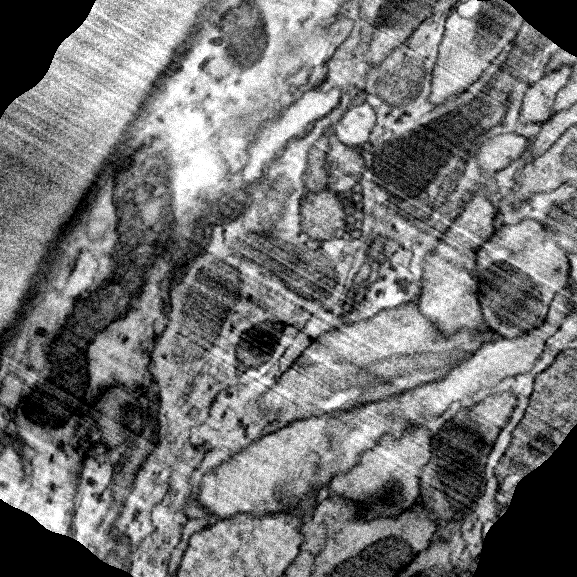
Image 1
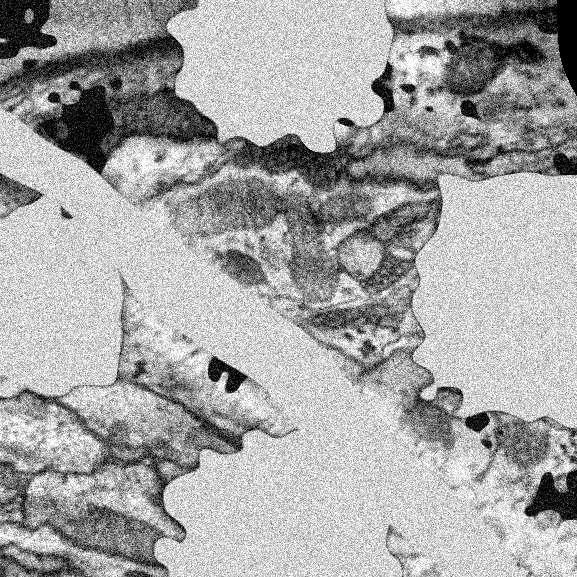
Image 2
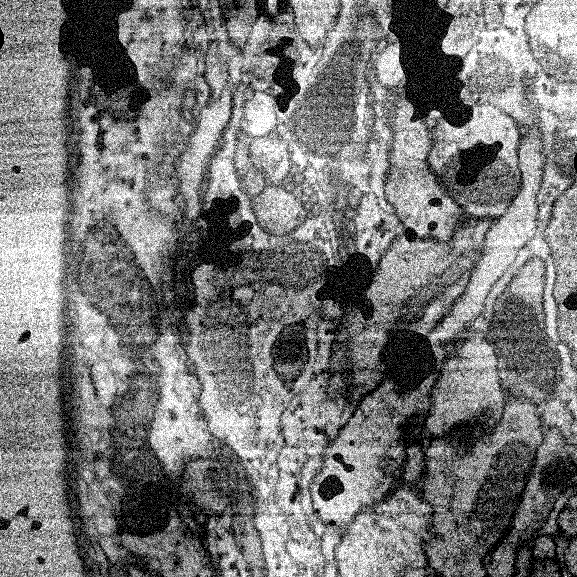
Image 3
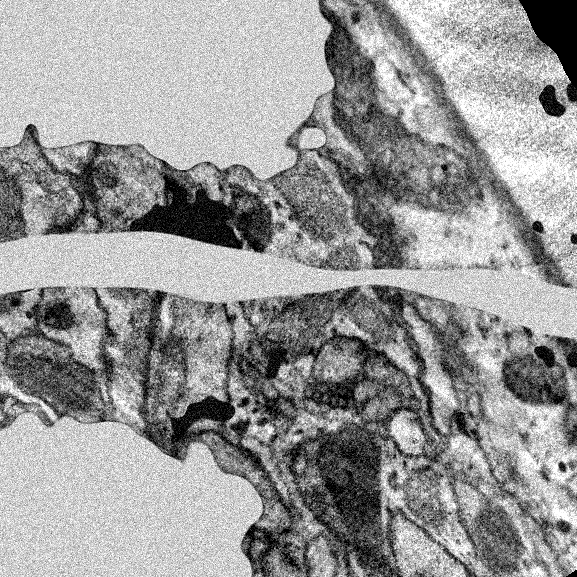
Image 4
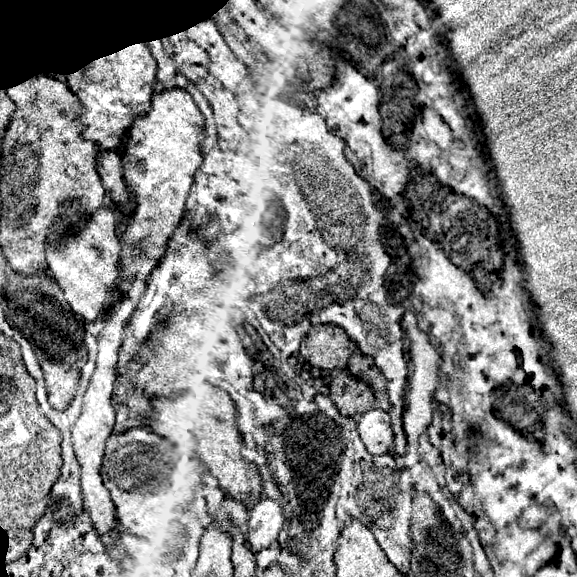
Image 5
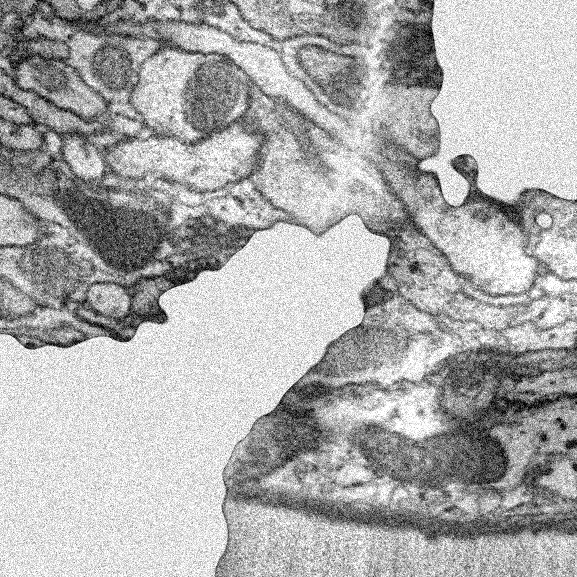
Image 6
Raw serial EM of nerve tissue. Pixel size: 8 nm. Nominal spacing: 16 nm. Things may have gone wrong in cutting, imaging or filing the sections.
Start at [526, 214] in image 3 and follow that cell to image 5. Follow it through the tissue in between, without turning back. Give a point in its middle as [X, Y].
[158, 160]

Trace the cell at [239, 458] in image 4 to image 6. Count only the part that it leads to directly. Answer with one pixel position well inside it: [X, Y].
[229, 155]

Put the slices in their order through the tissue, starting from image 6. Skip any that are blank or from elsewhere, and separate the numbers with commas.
6, 5, 3, 2, 1, 4

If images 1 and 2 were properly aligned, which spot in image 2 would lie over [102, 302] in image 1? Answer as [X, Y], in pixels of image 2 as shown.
[178, 114]

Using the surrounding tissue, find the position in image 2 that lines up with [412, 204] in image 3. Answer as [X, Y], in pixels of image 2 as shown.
[393, 375]

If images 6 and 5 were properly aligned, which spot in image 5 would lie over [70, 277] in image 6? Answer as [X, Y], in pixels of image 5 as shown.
[376, 476]

